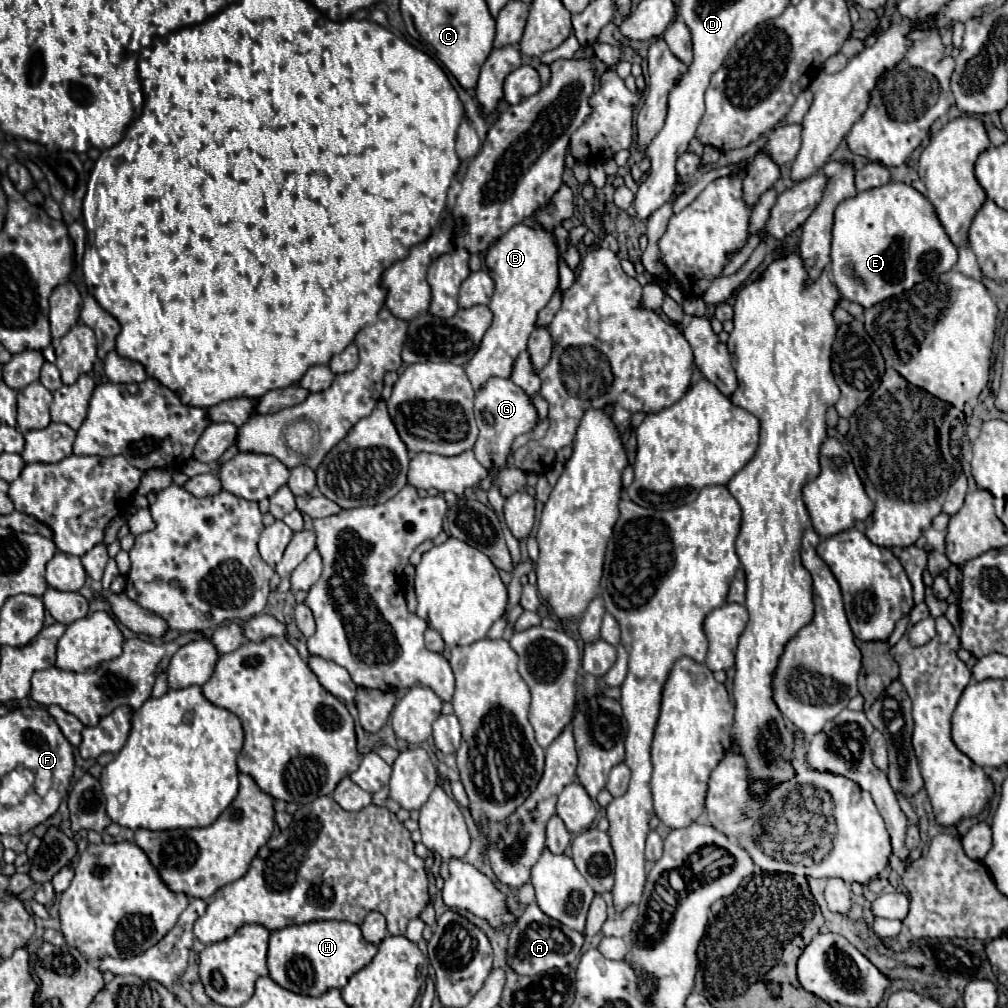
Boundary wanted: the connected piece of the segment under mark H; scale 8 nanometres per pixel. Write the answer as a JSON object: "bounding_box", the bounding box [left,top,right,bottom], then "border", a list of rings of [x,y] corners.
{"bounding_box":[267,920,377,996],"border":[[[321,920],[293,924],[271,932],[267,966],[269,976],[285,990],[305,996],[319,996],[331,988],[341,990],[353,974],[373,960],[375,954],[377,946],[363,940],[357,924],[343,920]]]}

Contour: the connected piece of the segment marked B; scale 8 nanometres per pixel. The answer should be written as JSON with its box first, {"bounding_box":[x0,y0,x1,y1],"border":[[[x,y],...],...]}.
{"bounding_box":[467,226,561,390],"border":[[[513,226],[503,238],[499,238],[485,256],[485,266],[495,282],[495,294],[491,298],[493,324],[483,336],[479,352],[467,366],[467,376],[475,390],[479,390],[491,376],[509,376],[511,364],[517,354],[527,348],[527,338],[535,328],[539,310],[547,306],[559,284],[561,252],[553,230],[543,226]]]}

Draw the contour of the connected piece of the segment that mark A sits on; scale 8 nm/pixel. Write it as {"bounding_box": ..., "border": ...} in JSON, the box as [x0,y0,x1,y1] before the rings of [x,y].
{"bounding_box":[505,904,583,976],"border":[[[529,904],[519,918],[519,924],[511,928],[509,940],[507,940],[507,952],[505,960],[511,970],[515,970],[521,976],[535,976],[543,974],[551,968],[563,968],[563,966],[577,966],[577,958],[583,946],[583,934],[571,932],[569,928],[563,928],[557,920],[551,920],[545,916],[537,904]]]}

